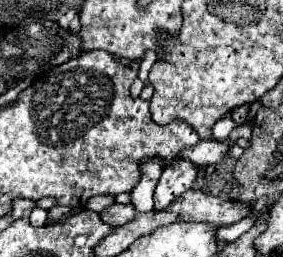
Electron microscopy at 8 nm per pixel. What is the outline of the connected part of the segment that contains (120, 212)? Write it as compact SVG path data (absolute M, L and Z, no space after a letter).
M110 205L106 207L104 211L100 211L100 219L106 223L106 225L124 225L128 221L132 221L136 215L136 211L132 209L132 205Z

